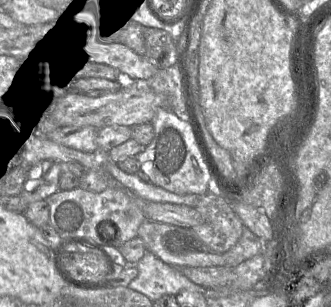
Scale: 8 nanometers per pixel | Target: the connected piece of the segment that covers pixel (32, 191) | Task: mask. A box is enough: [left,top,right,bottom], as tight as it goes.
[22,161,63,205]

